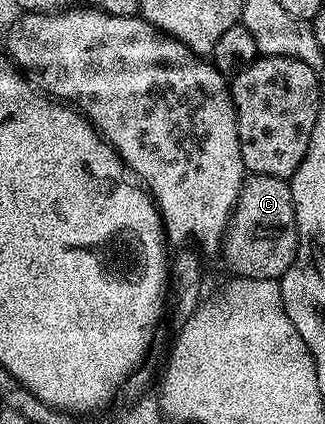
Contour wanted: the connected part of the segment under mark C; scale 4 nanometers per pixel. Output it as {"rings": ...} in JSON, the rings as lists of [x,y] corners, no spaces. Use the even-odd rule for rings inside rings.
{"rings":[[[250,174],[241,187],[229,227],[225,230],[225,263],[242,279],[276,279],[287,273],[297,256],[295,205],[288,182]]]}

